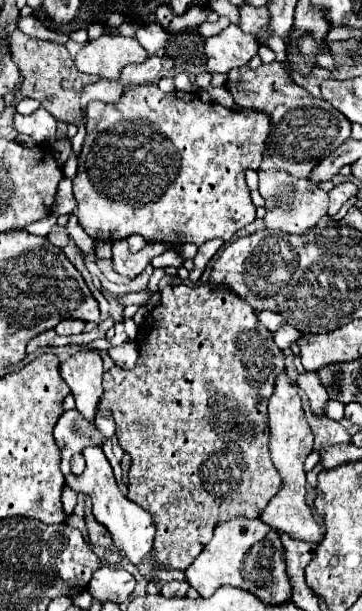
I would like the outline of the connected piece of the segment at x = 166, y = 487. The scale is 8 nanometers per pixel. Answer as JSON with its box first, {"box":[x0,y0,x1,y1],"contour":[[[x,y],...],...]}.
{"box":[97,282,285,572],"contour":[[[183,282],[165,286],[161,290],[161,302],[147,312],[143,324],[137,330],[135,344],[139,348],[139,358],[135,368],[123,370],[119,366],[109,368],[103,374],[103,398],[99,398],[99,410],[97,414],[109,414],[115,420],[115,436],[119,440],[119,446],[131,456],[131,468],[129,468],[129,494],[127,498],[141,508],[145,508],[157,526],[155,542],[153,542],[153,568],[157,570],[181,570],[185,572],[187,566],[199,556],[203,546],[213,536],[213,526],[219,520],[231,520],[231,518],[259,518],[263,512],[263,506],[277,494],[277,490],[283,488],[283,480],[279,478],[279,472],[275,470],[271,456],[269,456],[269,418],[267,418],[267,400],[273,392],[277,374],[285,368],[285,356],[273,342],[271,332],[259,322],[255,310],[243,302],[243,298],[235,298],[231,290],[223,290],[223,286],[211,286],[209,282],[201,282],[193,288],[185,286]]]}

